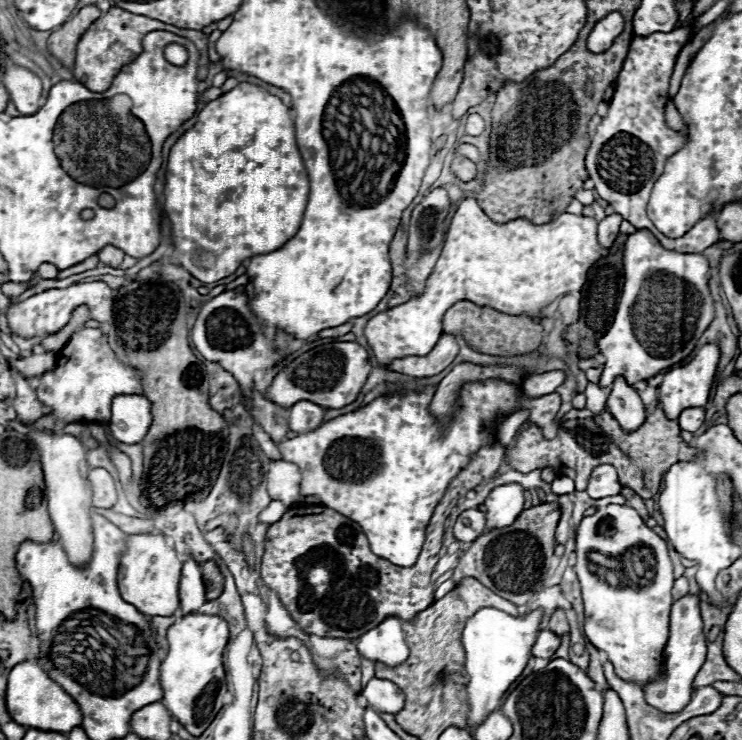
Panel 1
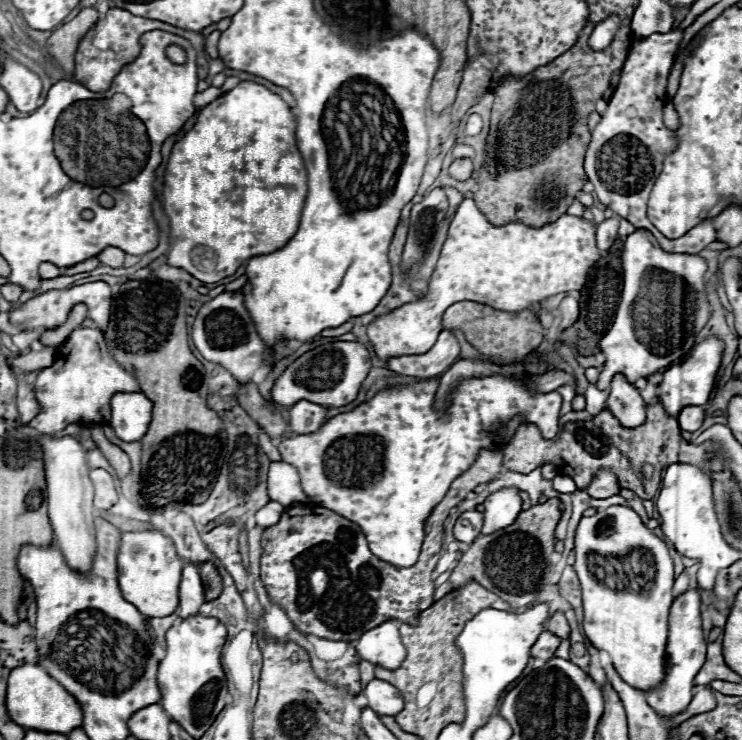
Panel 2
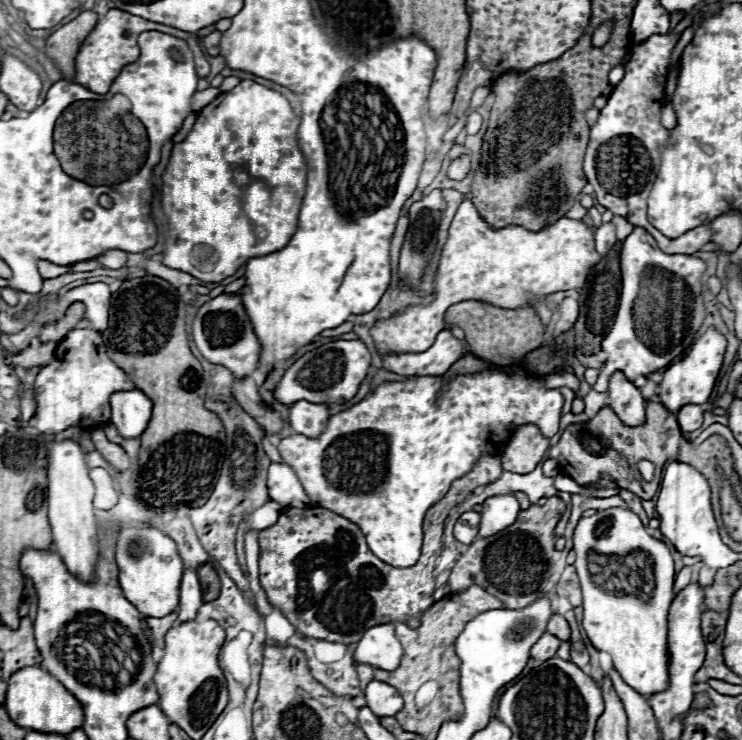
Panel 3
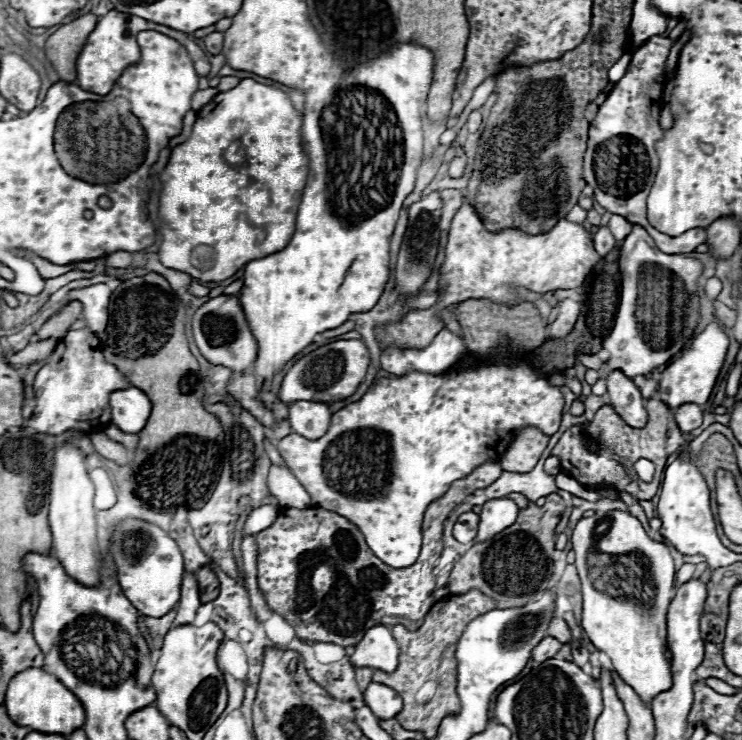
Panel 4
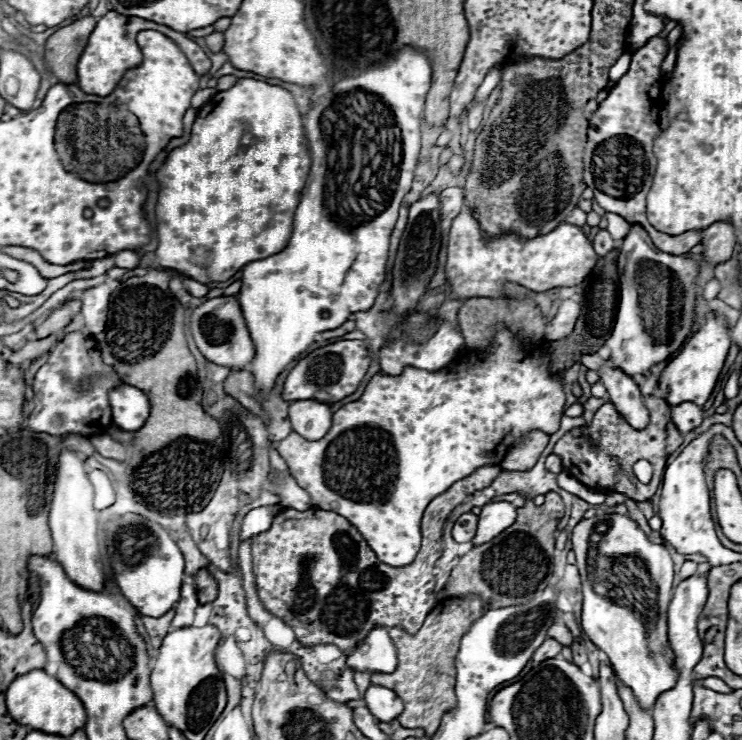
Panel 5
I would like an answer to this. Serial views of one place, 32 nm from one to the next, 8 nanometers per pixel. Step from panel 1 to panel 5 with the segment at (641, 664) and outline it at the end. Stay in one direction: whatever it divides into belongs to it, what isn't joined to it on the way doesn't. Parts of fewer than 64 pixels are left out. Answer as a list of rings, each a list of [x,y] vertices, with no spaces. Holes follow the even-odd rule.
[[[596,514],[594,518],[584,518],[572,532],[572,544],[576,552],[576,566],[582,576],[582,628],[586,636],[608,654],[618,680],[632,690],[640,708],[652,710],[656,698],[672,690],[678,682],[678,672],[674,670],[676,656],[668,644],[666,626],[666,610],[674,594],[674,568],[668,548],[664,544],[652,544],[638,524],[622,514]]]

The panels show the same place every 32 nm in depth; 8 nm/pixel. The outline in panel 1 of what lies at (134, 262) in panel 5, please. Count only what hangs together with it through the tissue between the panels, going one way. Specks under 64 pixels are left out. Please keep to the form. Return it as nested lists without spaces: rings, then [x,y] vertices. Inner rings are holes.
[[[104,246],[100,252],[98,252],[98,258],[100,262],[104,262],[106,266],[112,266],[112,268],[118,268],[122,264],[122,258],[124,258],[124,252],[114,248],[114,246]]]

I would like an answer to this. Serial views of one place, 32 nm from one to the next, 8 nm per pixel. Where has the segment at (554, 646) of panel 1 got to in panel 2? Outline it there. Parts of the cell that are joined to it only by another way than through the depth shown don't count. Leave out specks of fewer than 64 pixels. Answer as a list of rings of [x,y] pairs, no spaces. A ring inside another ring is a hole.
[[[542,632],[540,638],[536,640],[536,644],[532,646],[532,658],[542,658],[542,660],[550,660],[556,652],[556,648],[560,646],[560,638],[550,634],[550,632]]]

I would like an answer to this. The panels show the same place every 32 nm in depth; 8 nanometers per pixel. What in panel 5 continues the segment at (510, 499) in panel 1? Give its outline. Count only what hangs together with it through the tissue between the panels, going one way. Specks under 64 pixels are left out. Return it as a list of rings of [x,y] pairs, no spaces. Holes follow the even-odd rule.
[[[508,502],[484,504],[480,520],[478,520],[476,536],[472,538],[472,546],[480,546],[496,538],[500,532],[504,532],[504,528],[510,528],[514,520],[516,520],[516,506]]]

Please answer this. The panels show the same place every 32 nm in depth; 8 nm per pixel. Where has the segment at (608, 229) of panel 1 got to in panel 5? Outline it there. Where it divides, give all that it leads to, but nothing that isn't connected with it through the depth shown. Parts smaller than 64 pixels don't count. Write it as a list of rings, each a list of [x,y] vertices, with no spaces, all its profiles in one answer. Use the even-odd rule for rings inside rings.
[[[600,230],[600,232],[596,234],[596,238],[592,240],[592,246],[594,246],[594,250],[596,250],[598,256],[606,256],[606,254],[614,248],[614,240],[612,240],[612,236],[608,234],[608,230]]]

